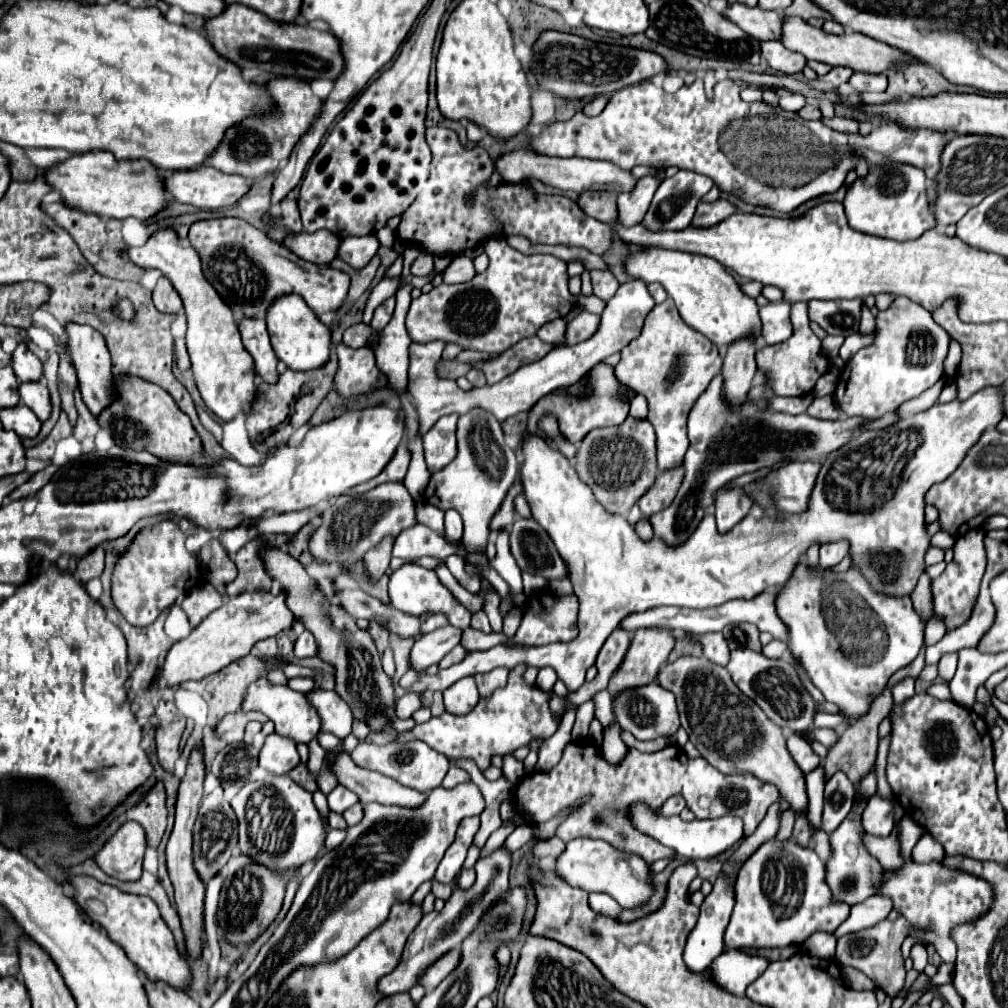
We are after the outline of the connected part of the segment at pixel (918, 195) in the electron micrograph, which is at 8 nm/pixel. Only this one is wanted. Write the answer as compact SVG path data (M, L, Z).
M888 165L888 169L870 169L866 179L858 179L848 189L844 207L852 229L894 241L918 239L920 233L936 227L936 217L926 201L926 175L922 169L910 165Z

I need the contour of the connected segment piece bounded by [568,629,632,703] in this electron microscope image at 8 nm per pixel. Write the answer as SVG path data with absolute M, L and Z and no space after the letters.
M616 629L616 633L612 633L612 637L604 643L604 647L598 653L598 659L596 659L598 675L594 677L594 681L584 683L576 693L568 693L568 699L572 703L584 703L584 701L590 701L594 693L606 689L608 679L620 669L626 657L626 651L630 647L630 641L632 641L630 633L626 633L624 629Z

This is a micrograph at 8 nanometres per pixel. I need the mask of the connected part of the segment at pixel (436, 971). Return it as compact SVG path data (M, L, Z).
M452 949L452 953L448 953L448 957L440 957L440 961L436 961L436 965L432 965L432 969L428 969L428 973L424 973L424 981L420 981L424 985L426 991L436 989L436 985L446 979L460 963L460 949Z

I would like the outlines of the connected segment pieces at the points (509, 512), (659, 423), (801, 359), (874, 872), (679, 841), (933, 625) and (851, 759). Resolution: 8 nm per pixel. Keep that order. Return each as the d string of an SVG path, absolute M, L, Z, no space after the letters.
M516 477L514 485L510 487L510 491L506 493L500 509L496 511L496 515L490 521L490 531L502 531L514 525L514 499L522 493L522 481L520 477Z
M666 299L648 313L640 337L632 341L632 345L624 347L620 355L622 359L614 367L616 379L630 385L648 401L648 421L656 429L658 469L680 465L688 449L688 413L696 403L696 397L700 397L700 393L708 387L708 381L712 381L712 377L716 377L722 369L718 347L712 345L708 337L686 325L676 311L674 301Z
M798 301L792 305L792 325L794 325L794 333L788 341L778 345L766 345L756 353L758 369L762 373L768 373L768 377L774 377L772 389L776 395L782 397L800 397L804 393L810 393L816 381L828 371L828 363L830 363L822 351L822 341L810 329L808 303Z
M856 783L856 795L854 795L854 805L848 813L848 817L840 823L840 827L830 835L830 859L826 861L826 883L832 891L832 901L842 901L848 905L856 905L866 901L868 897L876 895L876 891L890 879L890 873L884 871L880 867L880 863L876 859L872 859L872 855L866 851L864 843L862 843L862 835L864 835L864 827L862 827L862 813L866 807L866 797L860 795Z
M632 803L628 807L628 819L634 825L634 829L638 829L640 833L656 839L658 843L674 849L678 853L678 857L686 857L686 859L710 859L720 855L722 851L734 847L742 837L742 821L738 817L726 815L720 819L694 819L690 823L682 821L678 815L672 815L670 819L664 817L660 811L650 809L646 803Z
M932 619L926 627L926 637L924 637L924 643L926 645L934 645L936 641L940 641L944 637L946 629L944 629L944 623L940 619Z
M888 689L872 703L872 707L868 709L868 713L866 715L862 715L856 723L852 723L850 727L846 727L844 731L842 731L842 735L840 735L840 739L836 741L836 745L830 749L830 753L826 755L826 759L824 759L824 781L828 781L836 771L844 771L846 775L848 775L848 779L852 779L854 783L860 779L860 773L864 773L864 777L866 777L866 773L870 771L870 767L872 767L872 763L876 761L876 749L878 749L878 725L880 725L880 721L888 715L888 709L890 709L890 705L892 705L892 695L888 693Z

